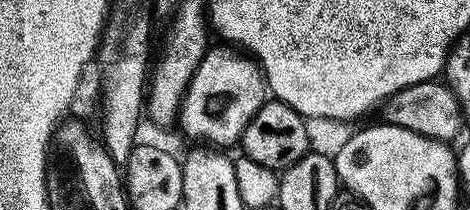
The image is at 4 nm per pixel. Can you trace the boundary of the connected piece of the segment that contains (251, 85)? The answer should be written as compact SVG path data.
M208 47L177 112L177 123L189 139L195 140L191 142L219 150L227 150L223 148L242 141L244 130L269 96L267 82L258 63L234 47L223 47L227 48Z

